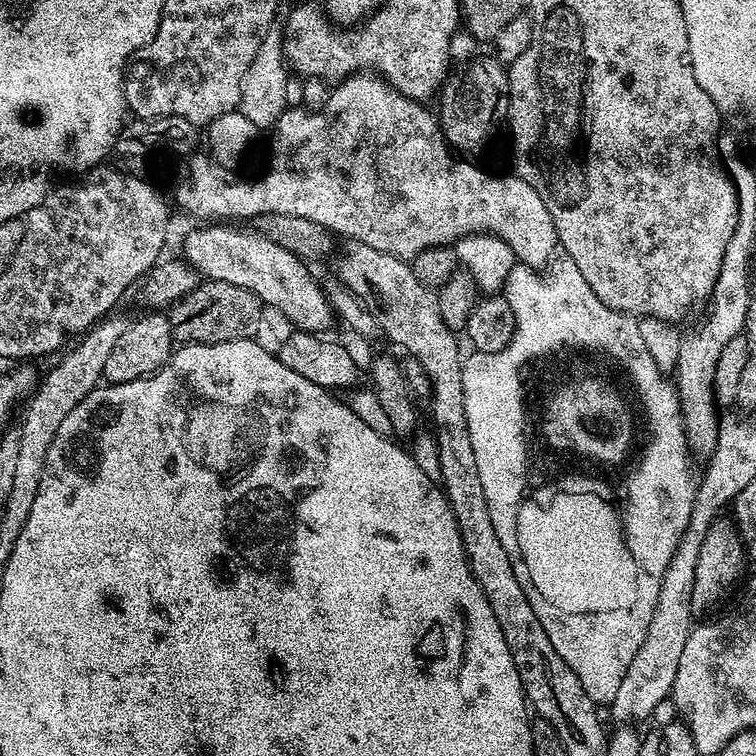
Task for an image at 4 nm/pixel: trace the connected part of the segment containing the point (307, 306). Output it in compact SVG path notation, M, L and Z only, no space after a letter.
M224 222L196 226L184 240L183 259L196 269L201 277L230 282L245 287L258 296L264 306L277 308L301 332L327 333L334 321L332 303L325 289L308 273L309 265L299 260L290 250L282 250L278 242L270 242L263 232L243 232L240 228L227 228Z

